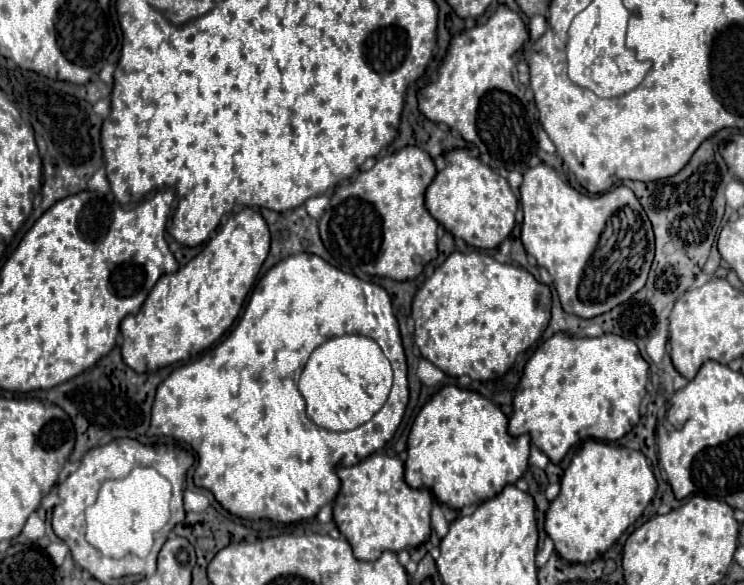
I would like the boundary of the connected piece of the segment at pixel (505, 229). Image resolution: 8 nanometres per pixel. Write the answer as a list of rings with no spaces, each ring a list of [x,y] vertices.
[[[453,148],[443,152],[445,168],[437,172],[425,192],[425,206],[431,216],[445,226],[453,236],[463,238],[475,248],[497,248],[515,226],[517,198],[509,182],[493,172],[487,164],[471,158],[467,148]]]

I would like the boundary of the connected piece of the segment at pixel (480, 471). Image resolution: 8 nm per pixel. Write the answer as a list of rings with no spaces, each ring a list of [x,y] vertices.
[[[449,384],[433,394],[433,398],[421,408],[411,426],[407,440],[409,456],[405,460],[405,482],[411,488],[429,488],[439,502],[457,510],[463,506],[479,504],[481,500],[501,492],[503,486],[515,484],[523,476],[529,460],[529,444],[531,440],[527,434],[509,436],[507,418],[497,404],[473,390],[463,390]]]

